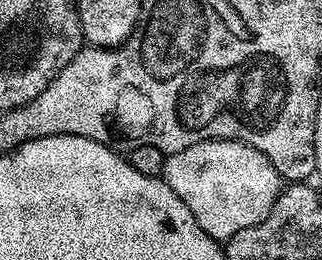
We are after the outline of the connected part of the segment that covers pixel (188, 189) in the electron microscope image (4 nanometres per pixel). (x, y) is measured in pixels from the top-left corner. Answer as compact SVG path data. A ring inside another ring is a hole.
M210 139L207 143L189 145L189 149L181 149L177 153L166 156L163 160L161 178L167 182L169 189L189 205L189 213L209 233L209 237L226 241L233 237L233 233L241 233L241 229L249 229L257 225L273 209L281 190L281 180L277 169L257 149L235 139Z

